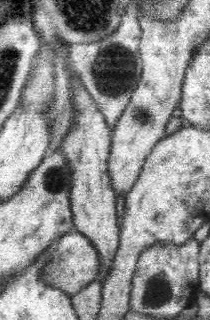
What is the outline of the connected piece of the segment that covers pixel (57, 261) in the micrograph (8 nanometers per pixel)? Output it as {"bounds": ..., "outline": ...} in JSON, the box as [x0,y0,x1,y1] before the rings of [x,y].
{"bounds":[41,232,102,296],"outline":[[[69,232],[55,241],[53,249],[41,273],[47,285],[72,296],[98,279],[102,259],[90,238],[79,232]]]}

